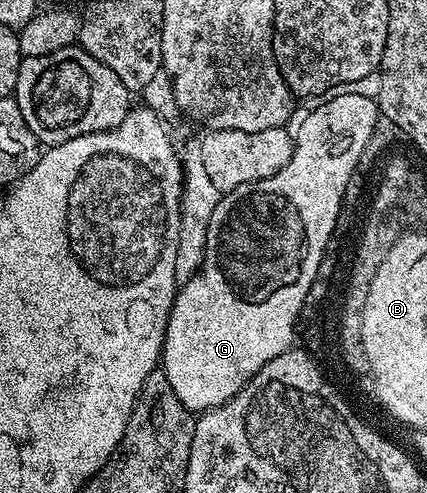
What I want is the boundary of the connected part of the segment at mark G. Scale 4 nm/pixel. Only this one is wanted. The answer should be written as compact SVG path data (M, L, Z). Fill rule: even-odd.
M347 94L344 97L337 97L334 101L328 101L326 105L319 106L313 112L303 116L300 128L294 131L294 142L292 145L292 156L274 177L266 177L262 181L254 181L246 185L238 185L238 189L225 191L221 194L217 203L217 208L210 216L209 228L206 229L205 253L202 257L199 272L194 274L176 292L176 300L172 302L172 308L168 314L168 324L164 334L164 354L162 356L162 370L166 381L170 381L170 389L186 405L190 412L206 412L212 407L220 407L230 397L237 395L243 387L254 377L253 372L264 359L269 359L280 352L280 347L288 345L288 335L292 335L292 322L296 315L296 307L300 307L300 299L304 295L304 287L308 287L308 282L312 280L312 271L316 271L320 252L327 249L327 243L334 233L335 222L338 221L340 203L343 201L348 183L352 175L358 171L361 163L368 151L368 143L371 134L378 129L378 104L375 99L362 97L357 94Z

